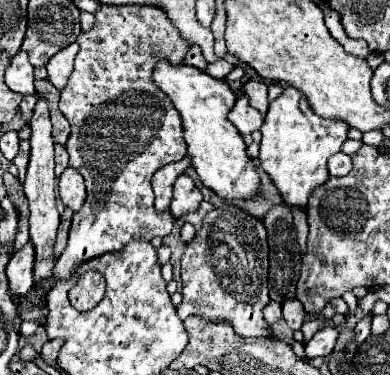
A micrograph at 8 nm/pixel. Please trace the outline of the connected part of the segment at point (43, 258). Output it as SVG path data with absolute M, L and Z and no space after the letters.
M42 97L36 103L34 109L34 117L30 123L32 129L32 137L30 137L30 165L28 165L28 173L24 179L24 193L28 197L28 205L30 205L30 241L34 245L34 285L50 279L52 277L52 269L54 269L54 261L58 259L54 255L54 241L56 241L56 231L58 231L58 223L60 223L60 215L56 209L56 175L54 175L54 141L52 141L52 123L50 123L50 115L48 115L48 101Z

